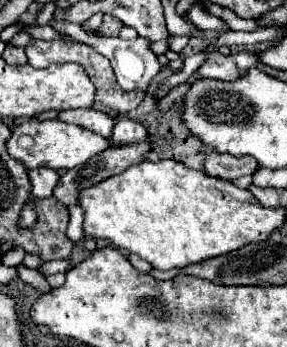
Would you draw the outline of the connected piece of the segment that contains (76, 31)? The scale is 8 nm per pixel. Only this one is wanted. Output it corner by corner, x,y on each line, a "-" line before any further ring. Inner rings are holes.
53,18
49,22
49,26
53,26
59,34
63,36
69,36
71,40
75,42
85,42
89,46
93,46
99,54
103,54
105,58
109,58
111,62
111,68
117,76
117,82
123,90
147,90
151,78
161,70
161,64
157,60
157,54
151,52
149,48
149,40
147,38
135,38
135,40
123,40
123,38
105,38
105,36
95,36
95,34
87,34
81,24
73,24
73,22
63,22
63,20
57,20

